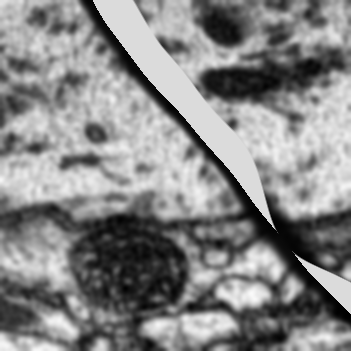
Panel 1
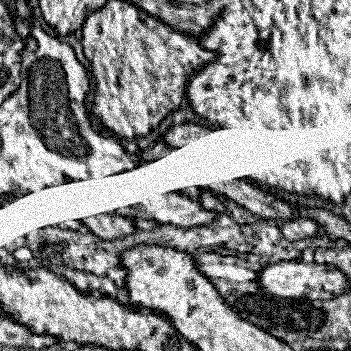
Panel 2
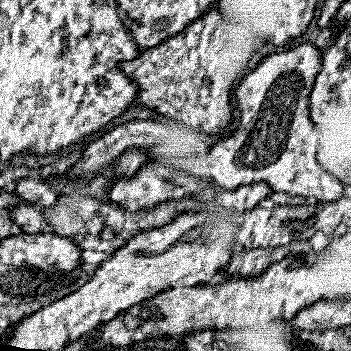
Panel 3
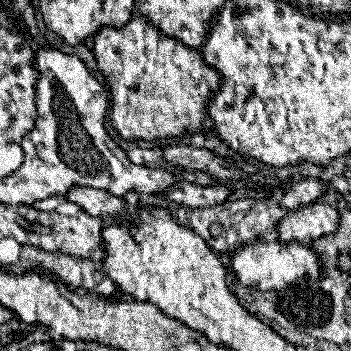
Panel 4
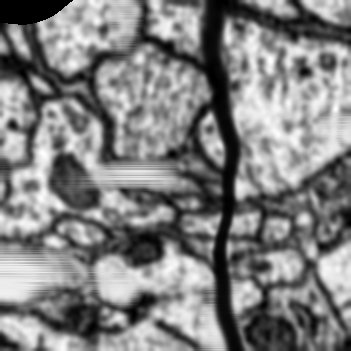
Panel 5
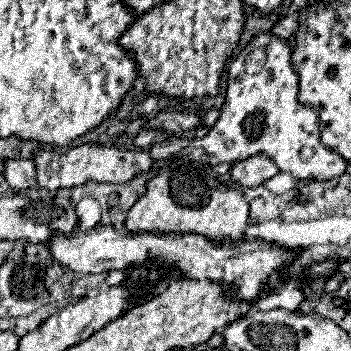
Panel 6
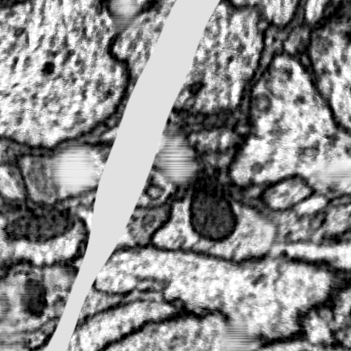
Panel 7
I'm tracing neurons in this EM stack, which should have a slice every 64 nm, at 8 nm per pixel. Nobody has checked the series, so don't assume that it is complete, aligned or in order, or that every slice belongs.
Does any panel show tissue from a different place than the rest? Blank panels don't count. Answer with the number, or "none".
1

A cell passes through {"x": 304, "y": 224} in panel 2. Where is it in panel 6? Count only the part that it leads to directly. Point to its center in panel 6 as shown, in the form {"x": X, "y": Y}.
{"x": 20, "y": 174}

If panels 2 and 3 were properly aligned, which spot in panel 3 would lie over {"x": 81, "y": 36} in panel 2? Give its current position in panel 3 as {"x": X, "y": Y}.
{"x": 254, "y": 48}

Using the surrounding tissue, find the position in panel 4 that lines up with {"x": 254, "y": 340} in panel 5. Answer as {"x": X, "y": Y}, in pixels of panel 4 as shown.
{"x": 296, "y": 316}

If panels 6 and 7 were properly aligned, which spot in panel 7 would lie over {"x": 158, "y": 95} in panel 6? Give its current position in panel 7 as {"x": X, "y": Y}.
{"x": 182, "y": 116}

